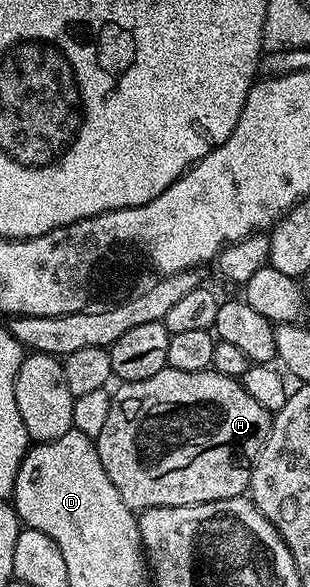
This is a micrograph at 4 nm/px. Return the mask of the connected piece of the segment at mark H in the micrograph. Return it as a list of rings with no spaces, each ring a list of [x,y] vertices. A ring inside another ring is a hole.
[[[167,366],[159,374],[151,374],[151,378],[116,386],[109,398],[111,410],[107,410],[107,423],[99,430],[95,443],[107,478],[111,478],[128,508],[191,506],[248,493],[253,464],[269,437],[271,413],[247,394],[240,380],[212,370],[188,372]]]

